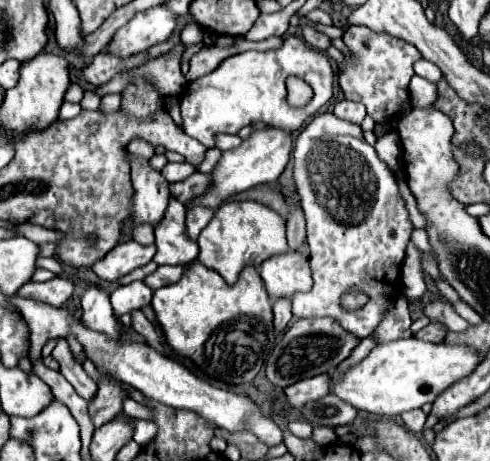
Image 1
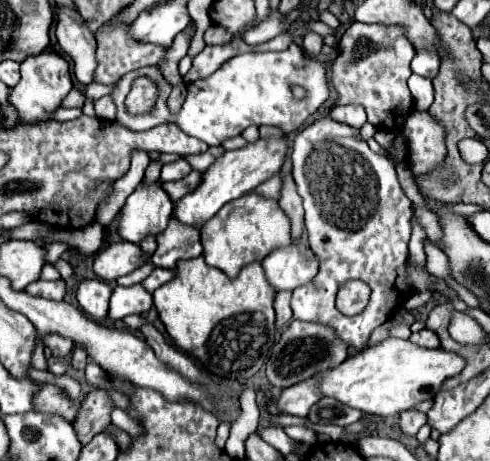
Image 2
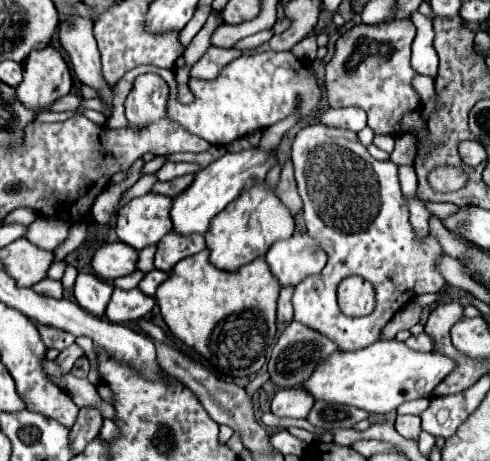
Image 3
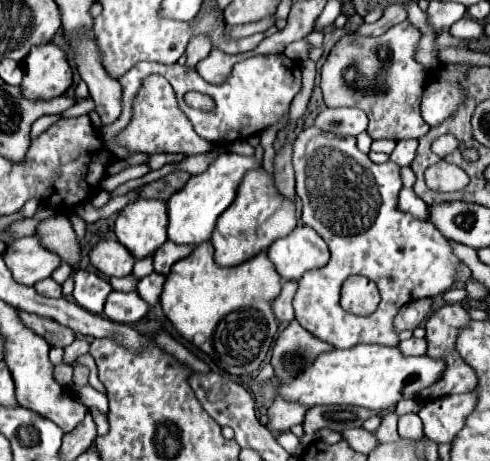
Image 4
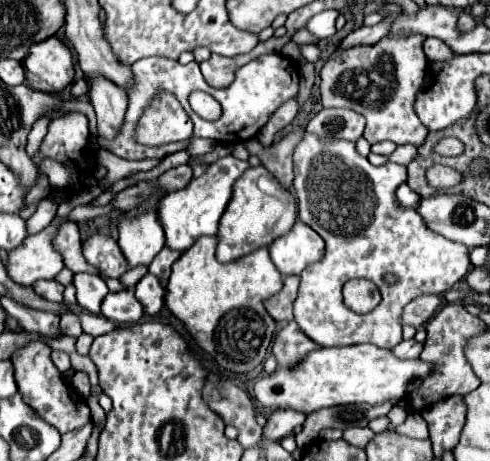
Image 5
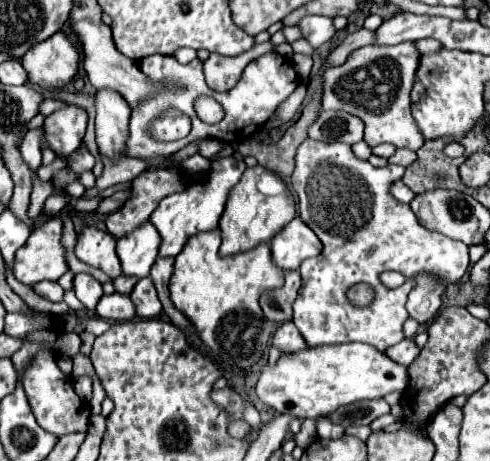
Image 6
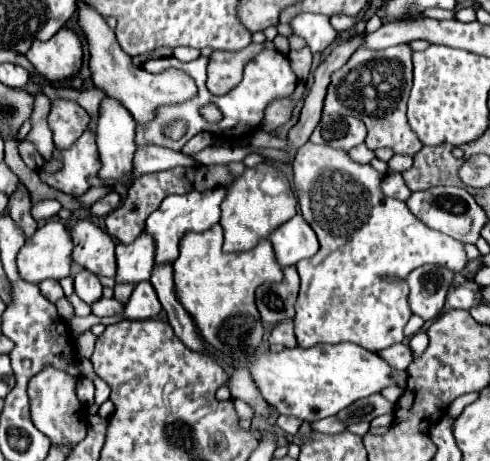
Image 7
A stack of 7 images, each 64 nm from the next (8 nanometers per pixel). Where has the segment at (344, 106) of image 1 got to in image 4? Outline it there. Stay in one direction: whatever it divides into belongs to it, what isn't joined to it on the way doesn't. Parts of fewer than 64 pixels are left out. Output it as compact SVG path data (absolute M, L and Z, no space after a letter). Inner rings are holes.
M326 108L314 118L312 124L322 132L332 132L338 136L358 136L366 130L368 118L358 108Z

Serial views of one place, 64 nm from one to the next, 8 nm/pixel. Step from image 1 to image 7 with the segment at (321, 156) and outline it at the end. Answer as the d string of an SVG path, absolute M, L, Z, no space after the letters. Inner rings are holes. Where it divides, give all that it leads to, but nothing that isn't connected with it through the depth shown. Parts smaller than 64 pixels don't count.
M308 142L298 148L292 166L300 212L320 240L318 254L298 262L298 274L302 280L294 316L298 346L310 348L316 344L352 342L370 352L378 352L392 344L400 344L404 340L404 326L412 316L408 306L410 288L404 282L406 276L422 264L442 264L454 272L462 272L468 262L464 244L422 224L408 210L406 202L386 198L380 192L380 182L384 176L370 164L352 162L344 150Z

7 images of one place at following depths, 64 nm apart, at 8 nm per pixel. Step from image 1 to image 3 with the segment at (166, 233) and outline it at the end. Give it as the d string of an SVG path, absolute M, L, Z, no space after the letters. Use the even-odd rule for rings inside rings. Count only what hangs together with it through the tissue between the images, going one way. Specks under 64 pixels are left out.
M168 232L168 236L164 236L164 240L160 240L158 244L154 266L162 272L170 272L178 260L200 252L204 246L206 244L204 240L200 240L200 236L196 236L196 240L176 240L176 236Z

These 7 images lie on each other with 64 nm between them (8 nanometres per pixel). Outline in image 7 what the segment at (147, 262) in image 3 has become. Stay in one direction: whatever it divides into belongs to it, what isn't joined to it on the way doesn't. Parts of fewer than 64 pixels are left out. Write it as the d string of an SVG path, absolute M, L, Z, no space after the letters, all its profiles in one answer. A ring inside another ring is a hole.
M116 284L116 286L114 286L114 298L116 298L118 302L126 304L128 298L130 298L130 294L132 294L132 290L134 290L132 284Z

